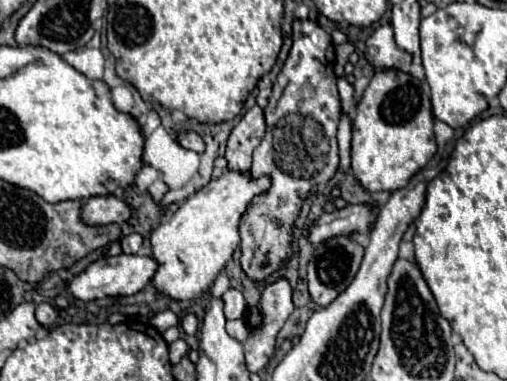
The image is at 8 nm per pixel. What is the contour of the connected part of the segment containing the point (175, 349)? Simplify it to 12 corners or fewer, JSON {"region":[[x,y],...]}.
{"region":[[177,339],[169,345],[171,363],[187,355],[187,343]]}

